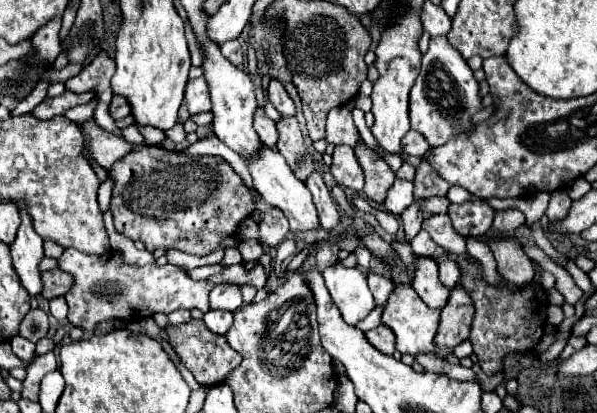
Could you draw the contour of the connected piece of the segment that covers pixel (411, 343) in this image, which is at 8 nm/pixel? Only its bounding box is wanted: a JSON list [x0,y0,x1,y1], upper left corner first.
[381,283,439,353]

